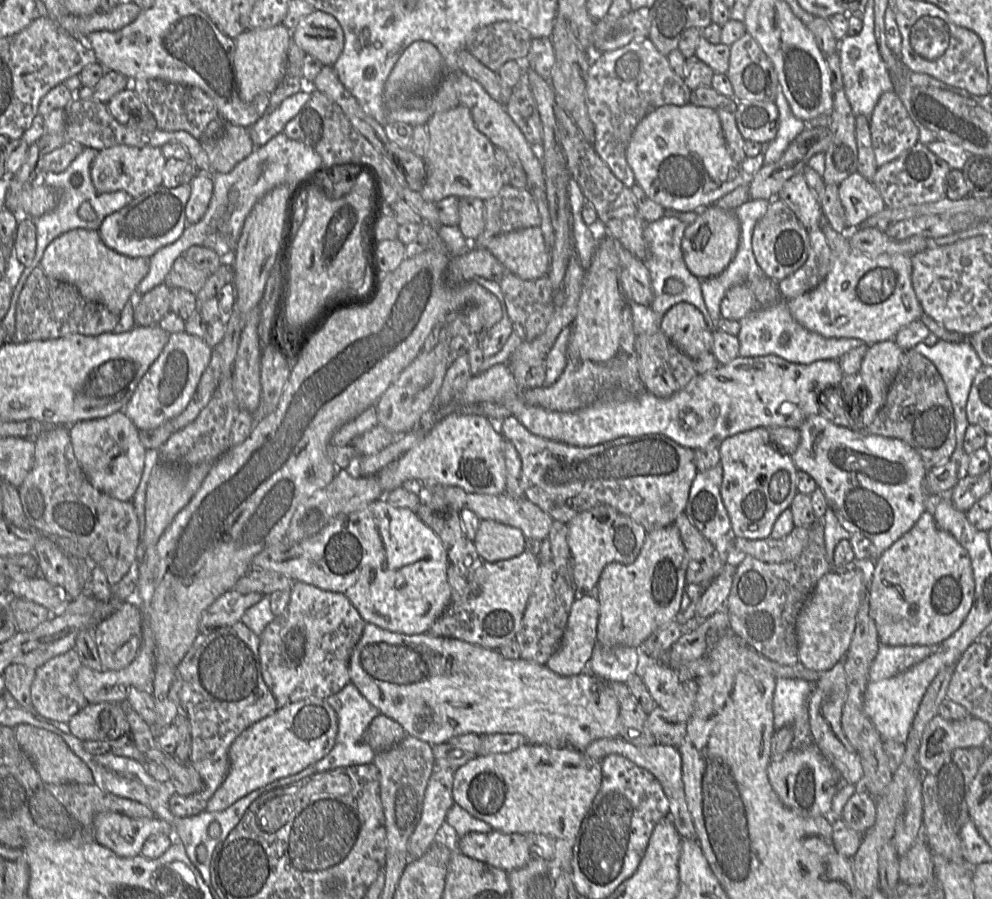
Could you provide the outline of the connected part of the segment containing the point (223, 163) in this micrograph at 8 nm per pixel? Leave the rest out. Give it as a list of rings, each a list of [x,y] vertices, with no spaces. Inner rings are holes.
[[[225,123],[221,135],[214,139],[202,141],[201,146],[206,152],[214,171],[229,173],[255,148],[249,128],[232,123]]]

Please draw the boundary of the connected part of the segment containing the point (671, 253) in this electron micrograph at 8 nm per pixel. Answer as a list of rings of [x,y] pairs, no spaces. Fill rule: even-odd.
[[[664,216],[645,225],[643,236],[648,248],[648,257],[644,264],[650,273],[654,293],[650,308],[662,318],[674,305],[680,302],[687,302],[695,306],[702,313],[708,327],[711,330],[715,330],[716,323],[712,320],[702,296],[701,280],[690,272],[683,258],[681,242],[686,226],[684,222],[674,216]],[[669,278],[675,278],[683,284],[683,290],[679,294],[666,292],[665,285]]]

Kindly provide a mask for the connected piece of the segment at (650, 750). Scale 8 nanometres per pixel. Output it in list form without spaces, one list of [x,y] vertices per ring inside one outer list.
[[[611,737],[594,740],[585,748],[584,753],[596,760],[602,760],[611,754],[619,754],[652,773],[662,785],[669,800],[669,816],[671,816],[678,833],[682,838],[696,840],[697,834],[686,800],[682,777],[682,758],[678,748],[659,743],[651,746],[636,746],[621,737]]]

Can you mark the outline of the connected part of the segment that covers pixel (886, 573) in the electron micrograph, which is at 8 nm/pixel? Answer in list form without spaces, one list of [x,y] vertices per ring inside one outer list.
[[[928,509],[925,510],[914,526],[886,549],[874,562],[869,565],[871,569],[871,581],[869,584],[870,616],[875,622],[880,643],[890,646],[928,646],[942,642],[950,637],[962,624],[966,618],[974,598],[975,583],[972,566],[967,551],[949,532],[939,528],[935,522],[933,514]]]

